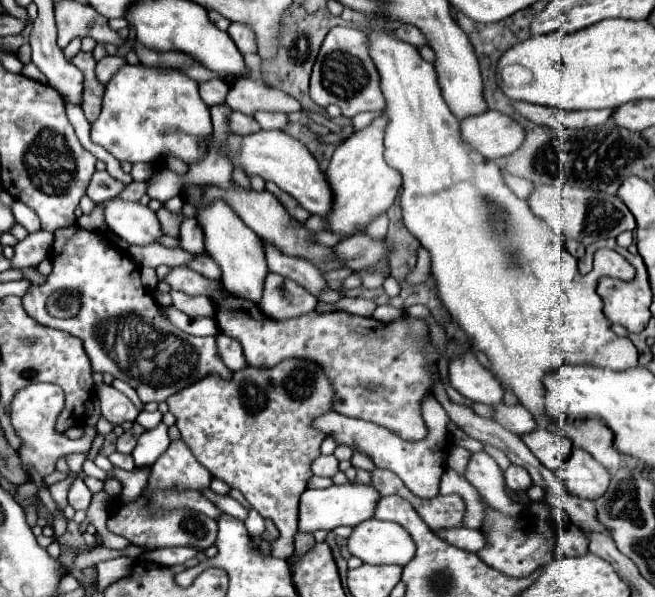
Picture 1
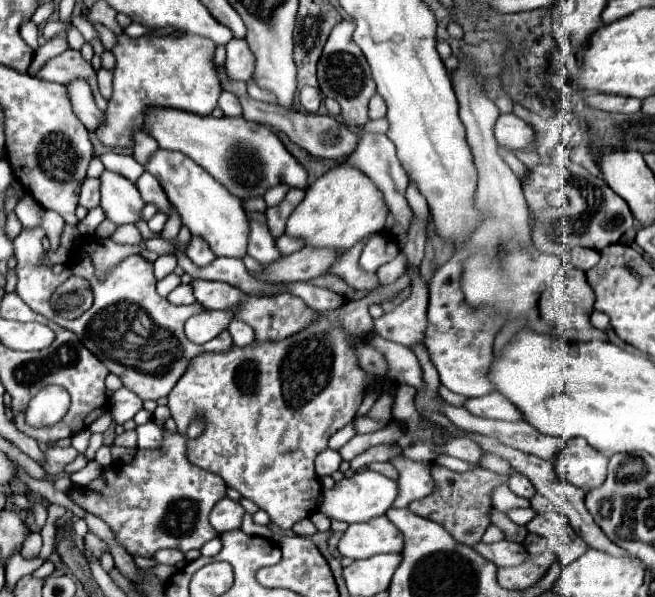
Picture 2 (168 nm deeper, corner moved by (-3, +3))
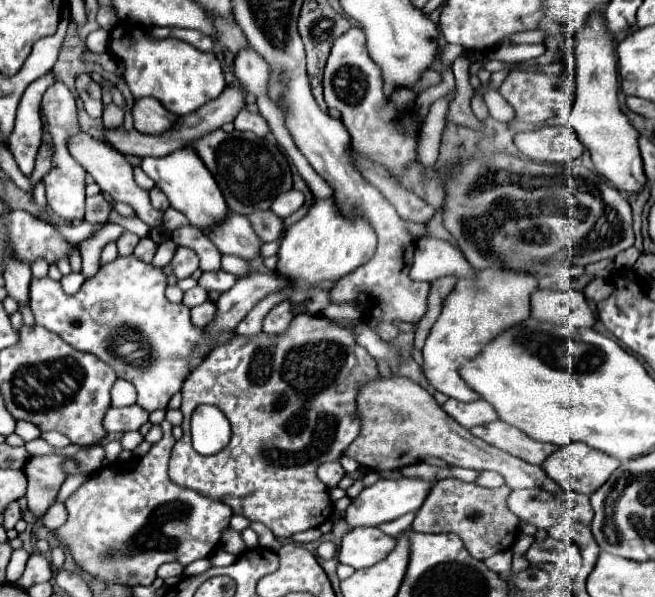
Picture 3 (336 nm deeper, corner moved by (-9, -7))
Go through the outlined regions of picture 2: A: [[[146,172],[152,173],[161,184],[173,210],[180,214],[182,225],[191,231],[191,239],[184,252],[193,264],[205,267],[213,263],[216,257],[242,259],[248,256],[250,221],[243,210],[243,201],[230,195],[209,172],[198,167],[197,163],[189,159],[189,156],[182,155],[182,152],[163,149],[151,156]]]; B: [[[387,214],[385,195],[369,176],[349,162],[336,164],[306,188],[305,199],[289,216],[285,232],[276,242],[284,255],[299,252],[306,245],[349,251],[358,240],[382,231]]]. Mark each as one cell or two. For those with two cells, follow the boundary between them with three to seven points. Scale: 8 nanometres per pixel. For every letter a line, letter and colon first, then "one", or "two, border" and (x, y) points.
A: two, border (191, 235), (199, 235), (216, 256)
B: two, border (284, 234), (297, 236), (306, 244)

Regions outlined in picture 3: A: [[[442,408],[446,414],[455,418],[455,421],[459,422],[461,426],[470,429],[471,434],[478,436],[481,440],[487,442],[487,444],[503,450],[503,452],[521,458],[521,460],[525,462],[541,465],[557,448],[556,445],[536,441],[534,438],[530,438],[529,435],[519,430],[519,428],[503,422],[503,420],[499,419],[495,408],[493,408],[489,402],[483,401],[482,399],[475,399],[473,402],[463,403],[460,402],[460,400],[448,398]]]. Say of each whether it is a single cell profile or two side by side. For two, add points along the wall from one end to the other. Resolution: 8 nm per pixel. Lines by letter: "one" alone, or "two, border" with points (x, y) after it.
A: two, border (498, 419), (485, 424), (474, 425), (470, 429)

